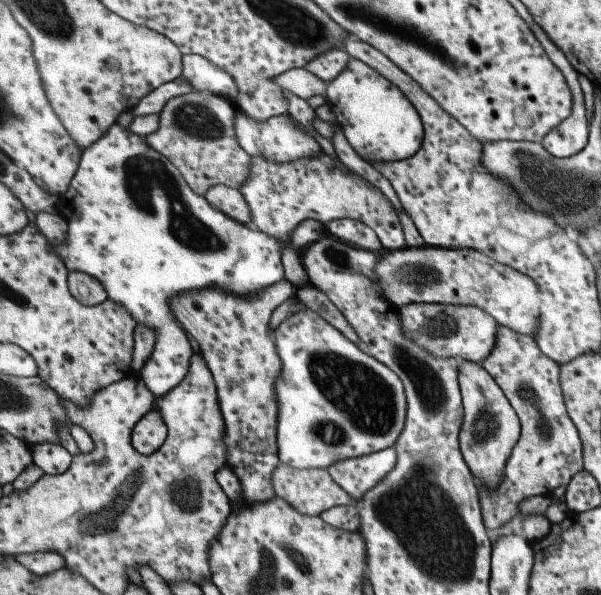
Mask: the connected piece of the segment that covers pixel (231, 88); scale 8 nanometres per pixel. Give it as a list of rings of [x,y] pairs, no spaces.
[[[197,54],[183,55],[182,77],[194,85],[192,91],[206,91],[229,99],[235,105],[240,101],[240,87],[236,79],[220,65]]]

